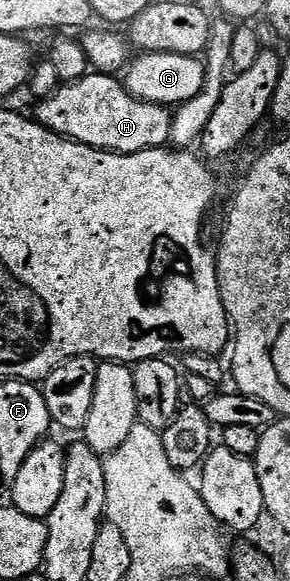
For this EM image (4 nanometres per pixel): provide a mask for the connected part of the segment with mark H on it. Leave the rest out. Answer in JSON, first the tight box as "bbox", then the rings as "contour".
{"bbox":[35,72,173,154],"contour":[[[89,72],[76,82],[66,82],[36,106],[35,121],[41,126],[86,144],[95,150],[111,154],[133,154],[143,150],[158,150],[171,143],[173,111],[153,102],[143,102],[130,94],[119,77]]]}

